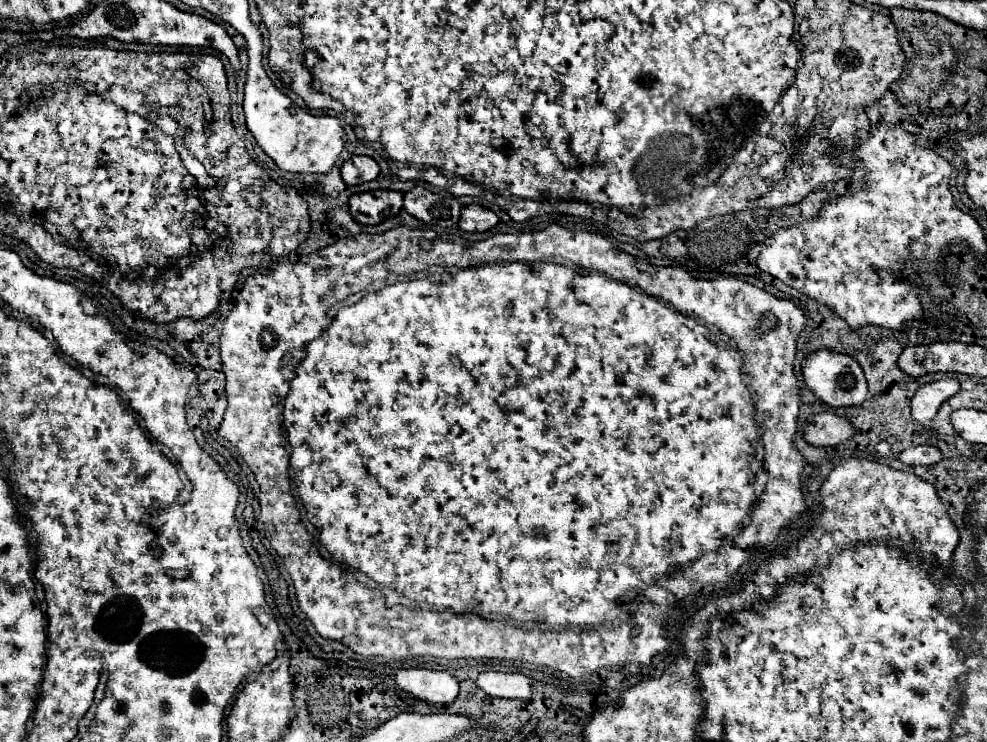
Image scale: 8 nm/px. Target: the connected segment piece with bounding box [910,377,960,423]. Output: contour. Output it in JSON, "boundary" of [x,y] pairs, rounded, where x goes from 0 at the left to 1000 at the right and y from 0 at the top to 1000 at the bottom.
{"boundary":[[[965,508],[965,511],[952,511],[946,516],[938,516],[934,519],[924,538],[924,565],[930,570],[940,570],[946,565],[950,549],[954,546],[956,538],[969,532],[973,524],[973,516]]]}

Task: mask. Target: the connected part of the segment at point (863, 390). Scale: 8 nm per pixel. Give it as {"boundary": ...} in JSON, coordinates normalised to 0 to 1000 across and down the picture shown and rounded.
{"boundary":[[[829,470],[815,484],[813,503],[815,503],[817,522],[823,524],[823,530],[827,535],[831,535],[837,546],[841,546],[845,551],[859,549],[859,546],[873,546],[873,540],[877,538],[879,519],[877,519],[875,500],[861,478],[847,476],[843,470]]]}

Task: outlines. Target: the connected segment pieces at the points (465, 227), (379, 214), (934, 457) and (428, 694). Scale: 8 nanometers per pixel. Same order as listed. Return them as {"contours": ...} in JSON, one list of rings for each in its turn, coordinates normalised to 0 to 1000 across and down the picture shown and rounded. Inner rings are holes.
{"contours":[[[[486,276],[470,279],[468,290],[466,290],[466,301],[464,301],[464,306],[468,311],[476,311],[476,314],[480,314],[480,311],[490,314],[503,303],[505,303],[505,290],[492,279],[486,279]]],[[[383,255],[373,260],[361,260],[355,265],[355,290],[367,303],[381,303],[389,298],[389,290],[403,290],[407,282],[407,260],[395,255]]],[[[926,600],[926,602],[920,602],[916,605],[910,619],[916,624],[916,627],[922,627],[922,629],[928,629],[928,627],[946,627],[954,619],[954,611],[950,611],[948,602],[944,600]]],[[[403,902],[399,918],[407,931],[438,950],[456,950],[464,939],[464,915],[454,904]]]]}

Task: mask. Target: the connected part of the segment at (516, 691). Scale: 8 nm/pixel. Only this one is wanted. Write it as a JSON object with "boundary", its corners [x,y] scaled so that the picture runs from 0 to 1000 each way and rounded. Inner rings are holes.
{"boundary":[[[490,904],[484,910],[482,923],[496,939],[511,942],[537,942],[537,915],[529,907],[505,907]]]}

